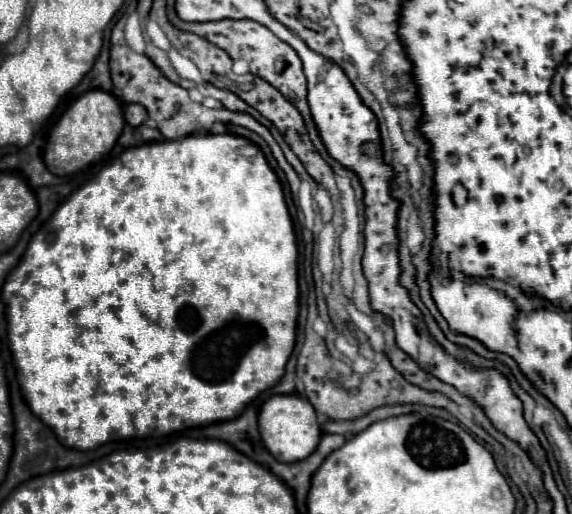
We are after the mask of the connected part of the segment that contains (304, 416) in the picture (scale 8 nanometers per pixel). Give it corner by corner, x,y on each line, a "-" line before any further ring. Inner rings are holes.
273,395
259,413
259,433
265,443
265,447
271,451
277,461
293,463
309,457
319,441
321,441
321,429
317,423
317,413
313,405
299,395

